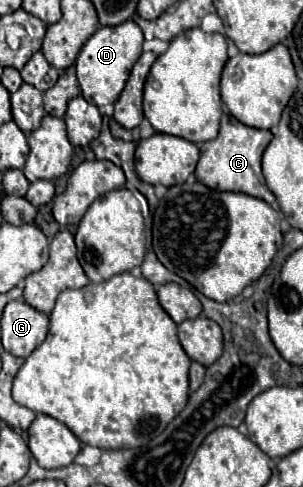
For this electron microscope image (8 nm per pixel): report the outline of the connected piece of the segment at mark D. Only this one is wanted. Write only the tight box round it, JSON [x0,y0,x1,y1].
[75,20,143,108]

